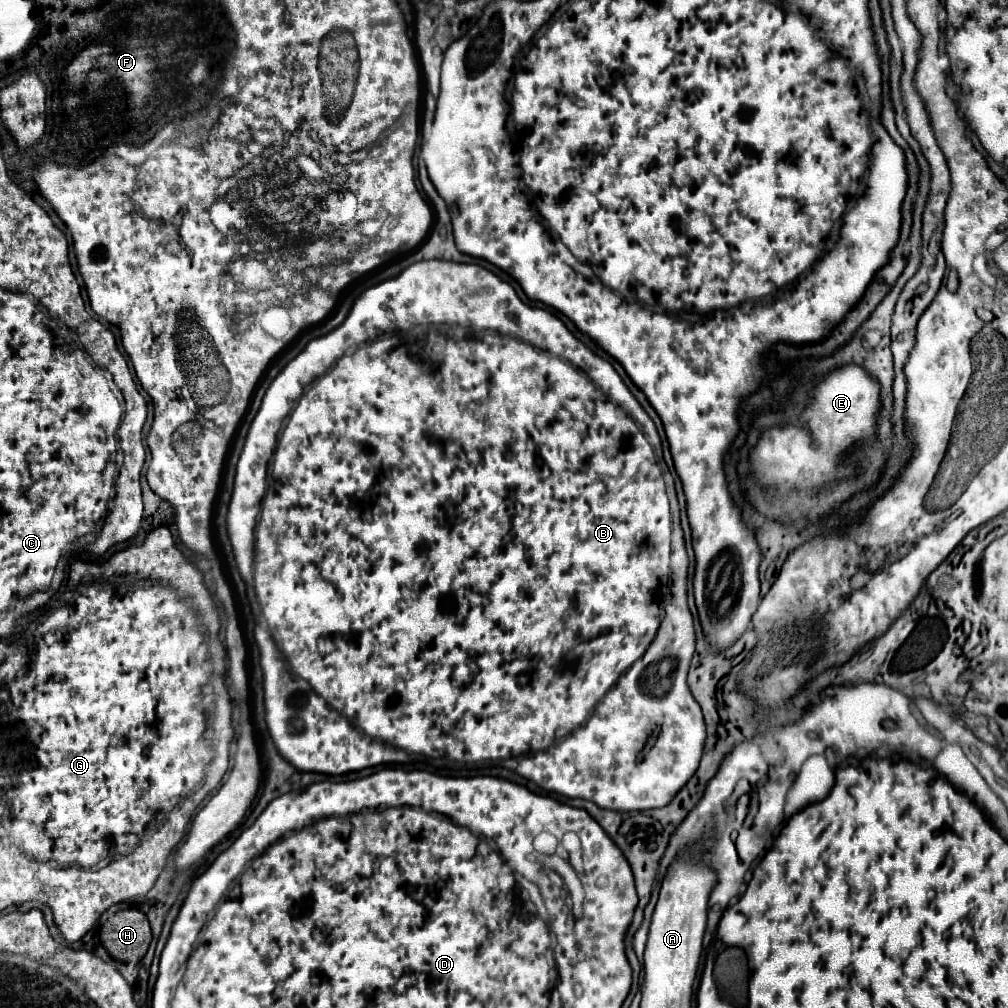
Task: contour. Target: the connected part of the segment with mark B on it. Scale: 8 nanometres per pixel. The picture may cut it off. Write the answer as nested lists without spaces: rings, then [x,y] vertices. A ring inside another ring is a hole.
[[[423,260],[423,262],[411,264],[411,266],[405,268],[399,276],[395,276],[395,278],[391,278],[391,280],[385,280],[385,282],[381,282],[381,284],[377,284],[377,286],[365,290],[365,292],[353,302],[353,308],[351,308],[351,312],[347,314],[347,318],[345,318],[345,322],[343,322],[341,326],[337,326],[333,332],[329,332],[329,334],[325,334],[325,336],[319,336],[319,338],[311,340],[311,342],[305,346],[305,350],[303,350],[295,360],[291,360],[291,362],[283,368],[283,372],[271,382],[269,390],[265,392],[263,402],[261,402],[261,408],[259,408],[259,412],[257,412],[257,416],[255,416],[255,420],[253,420],[253,424],[251,424],[251,428],[249,428],[249,434],[247,434],[247,440],[245,440],[245,448],[243,448],[241,458],[239,458],[239,464],[237,464],[235,488],[233,488],[233,496],[231,496],[231,504],[229,504],[229,514],[227,514],[227,530],[229,530],[229,538],[231,538],[231,544],[233,544],[233,552],[235,552],[235,558],[237,558],[239,572],[241,572],[241,576],[243,576],[245,581],[253,578],[253,556],[255,556],[255,592],[257,592],[257,598],[259,598],[263,616],[265,616],[267,626],[269,626],[269,628],[265,628],[265,620],[263,620],[263,618],[259,618],[259,620],[257,620],[257,626],[255,626],[255,640],[257,640],[259,650],[261,650],[261,668],[263,668],[263,688],[265,688],[267,726],[269,726],[269,734],[271,734],[271,738],[273,738],[277,750],[281,752],[281,756],[283,756],[285,760],[289,760],[297,770],[303,770],[303,772],[321,772],[321,774],[345,774],[345,772],[353,772],[353,770],[359,770],[359,768],[369,768],[369,766],[379,766],[379,764],[389,764],[389,762],[391,762],[391,764],[403,764],[403,762],[407,762],[407,754],[405,754],[405,752],[417,752],[417,754],[435,756],[435,758],[445,756],[445,758],[449,758],[449,760],[459,760],[459,762],[481,762],[481,760],[501,760],[501,758],[509,758],[509,760],[505,762],[507,768],[511,768],[513,772],[517,772],[517,774],[521,774],[521,776],[533,780],[535,784],[539,784],[539,786],[545,788],[547,792],[563,794],[563,796],[569,796],[569,798],[591,800],[591,802],[595,802],[599,808],[605,808],[605,810],[631,812],[631,810],[661,808],[661,806],[669,804],[669,800],[673,800],[673,796],[687,784],[687,780],[689,780],[689,778],[693,776],[693,772],[699,768],[699,760],[701,760],[701,754],[703,754],[703,744],[705,744],[707,732],[701,706],[699,706],[693,694],[689,692],[689,686],[687,686],[689,662],[691,662],[691,656],[693,656],[693,650],[695,650],[693,616],[691,616],[691,612],[689,612],[689,608],[687,608],[687,564],[689,564],[689,560],[687,560],[685,542],[683,542],[683,530],[680,524],[680,507],[675,491],[674,479],[671,473],[669,473],[668,466],[666,466],[663,459],[661,438],[659,437],[656,426],[653,420],[647,416],[647,412],[641,408],[641,404],[635,400],[635,396],[627,390],[627,386],[623,384],[623,380],[619,378],[619,374],[613,370],[613,366],[611,366],[607,360],[599,358],[599,356],[593,354],[587,346],[583,346],[583,342],[579,342],[579,340],[565,328],[565,324],[563,324],[557,316],[553,316],[553,314],[549,314],[549,312],[545,312],[545,310],[537,310],[537,308],[531,308],[531,306],[523,304],[523,302],[519,300],[519,296],[515,294],[515,290],[513,290],[507,282],[499,280],[493,272],[485,270],[483,266],[477,266],[477,264],[457,264],[457,262],[447,262],[447,260]],[[447,324],[461,324],[461,326],[467,326],[467,328],[473,328],[473,326],[475,326],[475,330],[485,330],[485,332],[471,332],[471,330],[467,330],[467,328],[461,328],[461,326],[447,326]],[[411,326],[415,326],[411,332],[395,332],[395,334],[391,336],[391,344],[397,346],[397,348],[387,356],[387,360],[371,358],[371,356],[367,354],[365,348],[357,348],[357,350],[353,352],[353,356],[345,354],[345,350],[351,348],[351,346],[357,346],[357,344],[363,344],[363,342],[367,342],[367,340],[373,340],[373,338],[377,338],[377,336],[381,336],[381,334],[385,334],[385,332],[391,332],[391,330],[407,330],[407,328],[411,328]],[[481,386],[487,386],[487,394],[485,394],[487,400],[485,400],[485,398],[479,398],[479,394],[477,394]],[[287,416],[289,416],[289,424],[287,424],[287,428],[281,432],[279,446],[277,446],[277,434],[279,434],[281,424],[283,424],[283,420],[285,420]],[[407,442],[417,442],[419,448],[421,448],[421,454],[417,454],[417,456],[413,458],[413,460],[419,464],[419,468],[415,468],[415,472],[411,474],[411,476],[415,476],[415,480],[411,480],[411,478],[405,476],[405,478],[399,482],[399,480],[397,480],[397,474],[399,474],[399,468],[401,468],[399,464],[401,464],[403,446],[405,446]],[[273,452],[275,452],[273,478],[279,482],[279,486],[269,488],[269,492],[267,492],[267,496],[265,496],[265,478],[267,478],[267,466],[269,466],[267,462],[271,460]],[[383,466],[389,466],[389,468],[391,468],[391,484],[389,484],[389,488],[387,488],[387,482],[381,486],[381,470],[383,470]],[[363,498],[369,498],[369,500],[373,502],[373,506],[371,506],[371,510],[369,510],[367,516],[359,518],[359,516],[355,516],[353,510],[357,508],[357,504],[361,504]],[[277,646],[283,650],[285,660],[289,662],[291,670],[293,670],[297,676],[293,676],[293,672],[289,672],[289,666],[285,664],[281,652],[277,652]],[[591,706],[595,708],[595,714],[589,718],[589,722],[587,722],[585,726],[581,726],[581,724],[585,722],[585,718],[589,716]],[[657,726],[661,726],[661,734],[659,734],[655,746],[649,750],[649,754],[647,754],[645,758],[641,757],[641,762],[638,762],[637,756],[639,756],[639,752],[645,748],[645,744],[647,744],[651,732],[653,732]]]

